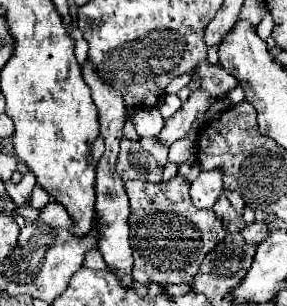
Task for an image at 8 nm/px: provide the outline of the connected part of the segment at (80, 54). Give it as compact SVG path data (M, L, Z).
M75 28L69 32L69 36L75 40L75 50L73 50L75 58L79 64L83 64L87 60L87 42L83 40L83 34L79 34L79 30L75 30Z

